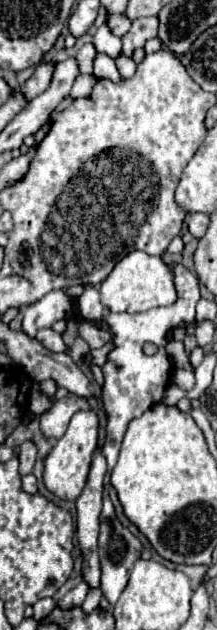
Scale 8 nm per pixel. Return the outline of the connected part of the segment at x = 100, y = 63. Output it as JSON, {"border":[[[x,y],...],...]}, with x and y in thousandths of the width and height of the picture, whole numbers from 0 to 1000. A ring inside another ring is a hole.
{"border":[[[452,83],[442,92],[433,92],[433,114],[424,117],[442,124],[498,124],[516,130],[544,130],[553,127],[553,117],[535,111],[525,95],[498,86],[470,86],[470,83]]]}

